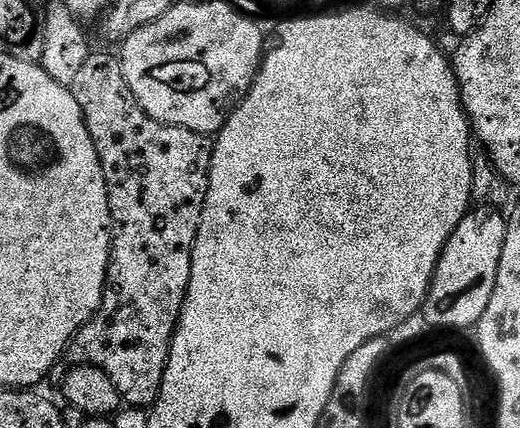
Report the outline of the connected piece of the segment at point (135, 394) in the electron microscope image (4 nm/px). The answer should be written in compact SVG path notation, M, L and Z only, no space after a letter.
M91 52L88 59L85 60L85 64L82 65L81 72L77 75L73 85L73 93L77 104L83 106L83 115L87 121L89 132L93 136L93 144L97 148L99 159L105 172L107 195L109 196L109 204L111 205L113 233L111 236L111 263L107 266L107 283L103 289L103 299L99 305L98 312L75 334L75 339L73 339L69 347L69 358L72 358L70 360L72 363L96 366L104 370L113 380L117 392L123 397L123 401L127 406L150 408L155 405L155 401L159 398L161 380L165 376L165 368L171 355L171 341L175 339L175 327L179 325L179 313L183 310L183 301L189 288L189 280L191 279L191 253L197 240L197 232L201 228L201 216L205 208L205 198L207 196L207 189L209 188L209 180L211 179L211 152L213 142L206 134L198 134L189 128L170 126L169 124L158 122L149 117L145 112L145 108L141 108L137 96L133 96L133 88L129 88L129 80L125 80L122 61L116 55L114 58L111 54Z

